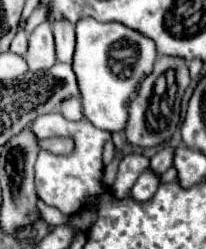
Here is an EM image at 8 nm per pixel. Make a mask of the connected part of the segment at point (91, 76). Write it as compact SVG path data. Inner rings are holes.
M80 18L76 22L76 52L72 70L80 88L82 114L100 130L124 130L128 122L128 104L136 96L140 80L152 72L156 56L156 44L140 32L120 22Z

